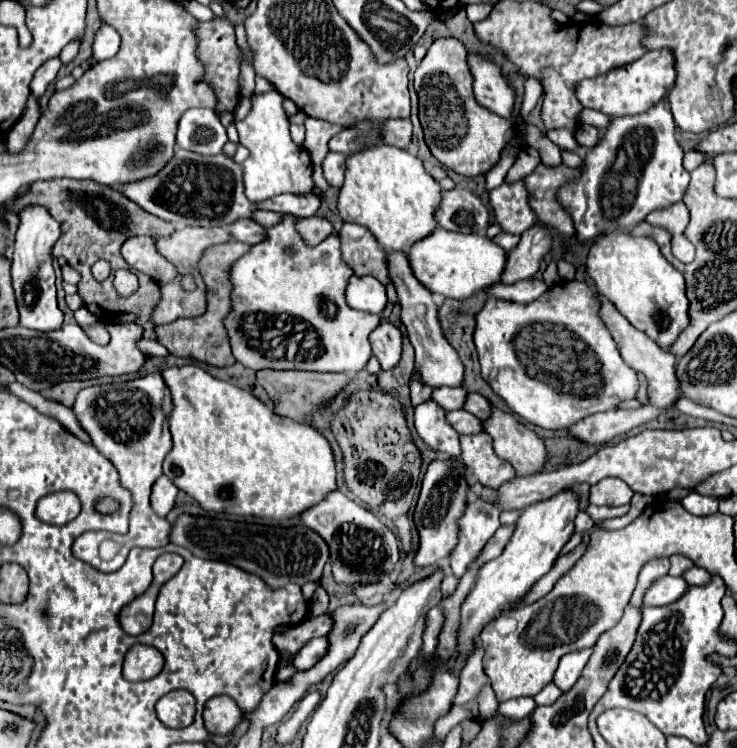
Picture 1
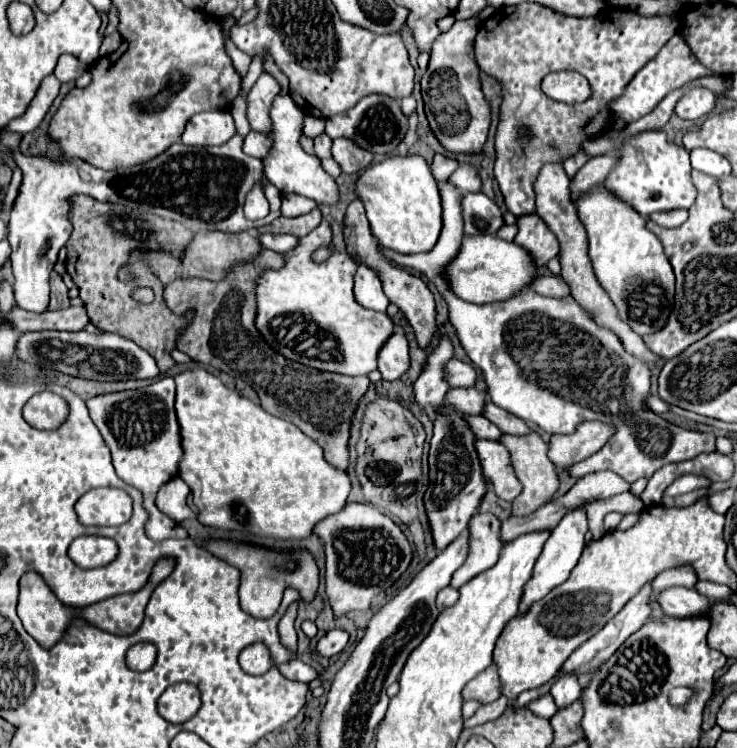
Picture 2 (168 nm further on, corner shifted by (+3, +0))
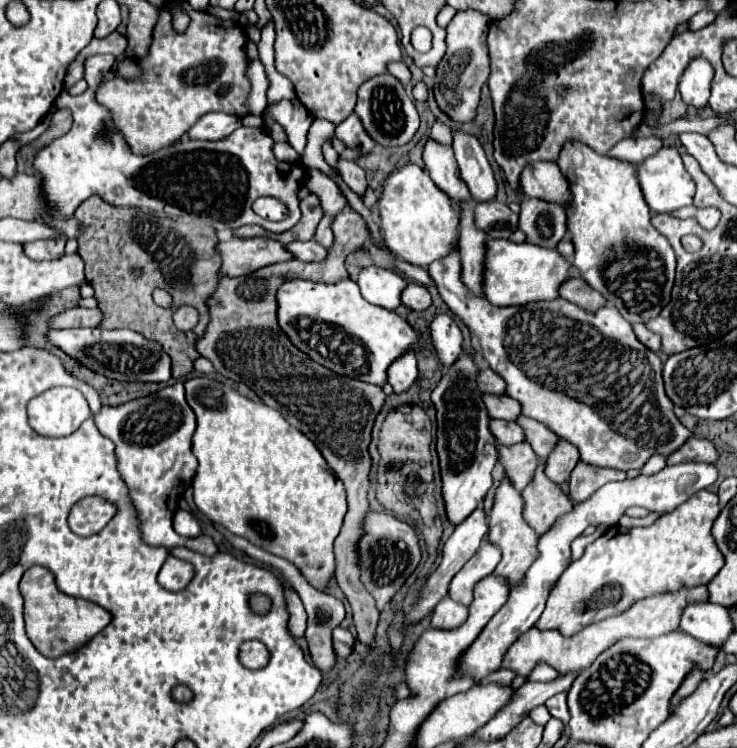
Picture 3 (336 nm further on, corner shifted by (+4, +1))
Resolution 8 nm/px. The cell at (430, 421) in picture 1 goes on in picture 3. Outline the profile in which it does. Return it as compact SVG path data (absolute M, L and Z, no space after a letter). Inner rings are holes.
M438 315L432 325L432 343L442 365L452 365L462 355L462 331L450 315Z

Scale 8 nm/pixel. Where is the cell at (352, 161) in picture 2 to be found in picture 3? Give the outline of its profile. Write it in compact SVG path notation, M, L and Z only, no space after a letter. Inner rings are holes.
M350 113L334 131L334 135L344 141L348 147L362 147L362 155L370 153L374 147L374 139L370 139L370 135L366 135L366 129L362 127L362 121L358 119L358 115Z

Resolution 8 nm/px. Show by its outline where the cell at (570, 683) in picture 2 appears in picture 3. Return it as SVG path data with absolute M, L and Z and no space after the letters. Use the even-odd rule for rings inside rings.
M558 693L558 695L550 697L544 705L546 705L546 709L550 711L550 715L552 715L552 717L560 719L564 725L568 723L570 715L568 715L568 707L566 707L566 693Z

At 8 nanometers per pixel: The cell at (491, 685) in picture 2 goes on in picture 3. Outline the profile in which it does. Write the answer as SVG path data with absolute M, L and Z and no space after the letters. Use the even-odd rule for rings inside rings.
M704 585L692 587L692 589L686 587L676 593L662 593L662 595L652 595L652 597L640 599L628 611L624 611L616 617L608 617L604 621L598 621L590 627L584 627L580 633L570 635L570 637L564 637L556 629L540 631L538 627L532 627L522 637L518 637L514 641L514 645L510 645L510 649L506 651L506 655L502 659L502 667L508 667L508 669L516 671L518 675L530 675L530 671L538 663L546 663L546 665L554 667L556 671L560 671L562 675L580 673L582 669L590 667L602 651L606 651L608 647L612 647L620 639L626 639L626 637L650 639L650 637L660 637L660 635L666 635L666 633L678 629L678 623L680 623L682 611L686 609L686 603L696 603L696 601L708 601L708 587L704 587Z

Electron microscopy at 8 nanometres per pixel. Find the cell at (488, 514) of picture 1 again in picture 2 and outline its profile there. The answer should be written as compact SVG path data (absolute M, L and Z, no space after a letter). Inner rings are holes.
M475 512L469 522L469 554L463 566L453 574L451 586L459 588L479 572L491 568L499 558L501 546L497 516L491 512Z

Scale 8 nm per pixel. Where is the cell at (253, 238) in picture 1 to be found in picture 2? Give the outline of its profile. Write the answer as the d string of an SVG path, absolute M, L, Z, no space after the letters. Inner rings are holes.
M257 234L257 240L263 244L263 248L269 248L273 252L289 252L295 248L297 238L289 234Z

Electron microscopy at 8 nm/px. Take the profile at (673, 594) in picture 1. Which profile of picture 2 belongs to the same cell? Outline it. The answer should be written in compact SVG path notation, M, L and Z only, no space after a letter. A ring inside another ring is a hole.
M673 586L659 592L659 606L667 616L695 616L707 614L713 602L693 588Z

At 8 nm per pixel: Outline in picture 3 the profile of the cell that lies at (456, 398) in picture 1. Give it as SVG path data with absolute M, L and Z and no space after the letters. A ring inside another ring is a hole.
M484 395L484 405L492 419L516 421L518 413L522 411L520 403L508 395Z

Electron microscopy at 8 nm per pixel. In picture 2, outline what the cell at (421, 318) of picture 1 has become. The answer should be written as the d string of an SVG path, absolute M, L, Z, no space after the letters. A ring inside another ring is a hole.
M451 358L447 362L447 368L443 368L443 374L447 376L447 384L451 384L451 388L455 386L469 388L475 384L475 368L457 358Z

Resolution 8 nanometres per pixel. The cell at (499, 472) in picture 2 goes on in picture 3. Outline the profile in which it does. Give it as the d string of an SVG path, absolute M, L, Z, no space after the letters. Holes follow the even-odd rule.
M516 443L512 447L498 447L500 463L506 471L506 477L520 491L532 481L536 467L540 465L540 457L534 453L530 443Z

